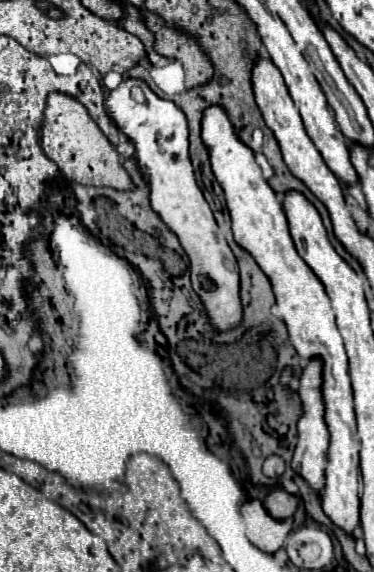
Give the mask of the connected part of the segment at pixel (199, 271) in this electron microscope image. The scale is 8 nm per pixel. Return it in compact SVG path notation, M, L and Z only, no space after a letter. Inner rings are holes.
M132 78L124 80L116 90L110 90L110 94L106 96L106 108L108 108L108 114L114 118L116 126L120 128L120 132L126 134L136 148L136 156L140 160L140 170L142 170L144 178L150 182L150 202L152 202L154 210L158 212L158 216L166 222L166 226L180 238L180 244L190 258L192 286L194 286L196 294L202 298L202 302L212 318L214 328L228 330L230 326L238 326L238 322L242 322L242 304L240 304L240 296L238 296L238 290L240 290L238 288L238 264L236 264L236 258L234 258L230 246L226 244L218 224L214 222L210 206L206 206L206 200L202 198L202 192L196 186L194 167L189 155L189 130L186 116L182 114L182 110L178 110L178 106L174 106L174 102L158 98L142 80L132 80ZM202 276L216 286L214 292L204 292Z

